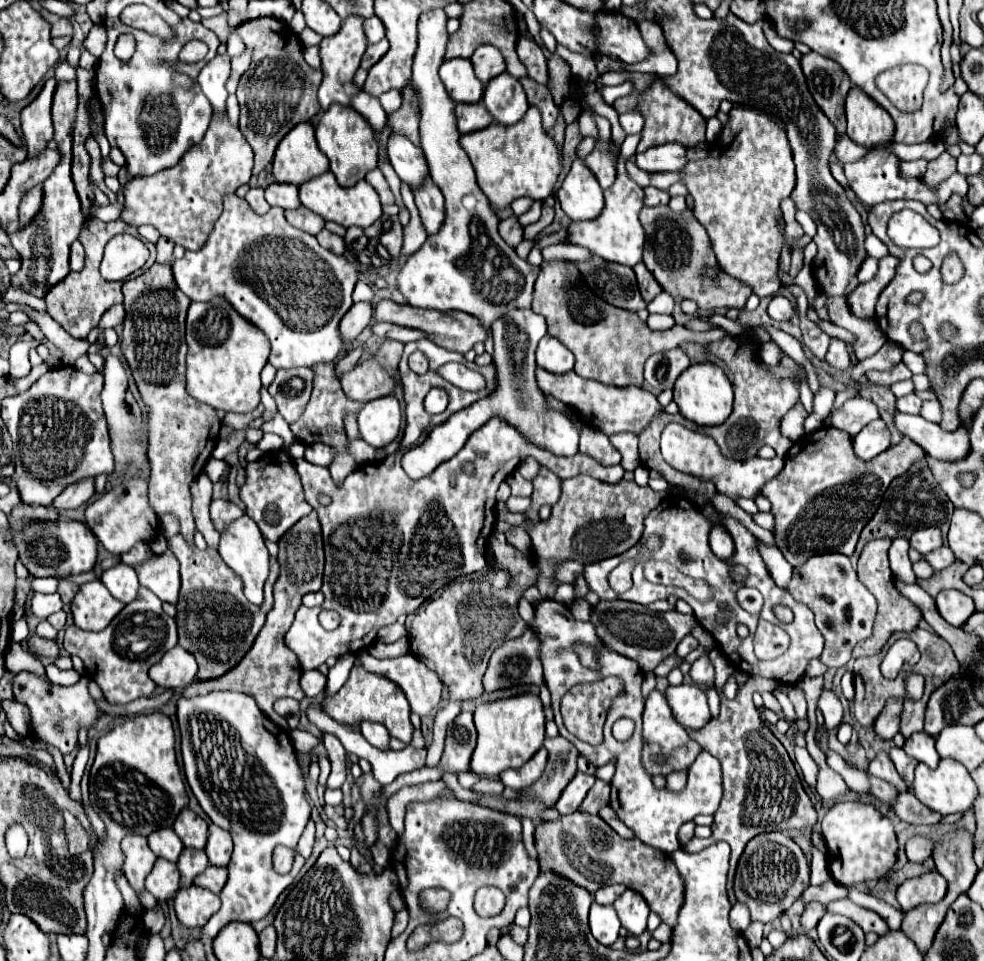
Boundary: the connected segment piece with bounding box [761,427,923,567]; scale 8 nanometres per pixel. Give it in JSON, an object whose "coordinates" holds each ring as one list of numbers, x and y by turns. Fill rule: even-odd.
{"coordinates":[[821,427,793,443,785,457,785,469,761,489,761,495,771,501,775,539,783,557,797,567,811,555,831,551,853,555,859,533,869,523,871,515,875,515,889,483,921,457,923,449,911,443,911,439,903,439,875,459,863,461,855,455,851,437,835,427],[859,479,865,479,865,485,851,485]]}

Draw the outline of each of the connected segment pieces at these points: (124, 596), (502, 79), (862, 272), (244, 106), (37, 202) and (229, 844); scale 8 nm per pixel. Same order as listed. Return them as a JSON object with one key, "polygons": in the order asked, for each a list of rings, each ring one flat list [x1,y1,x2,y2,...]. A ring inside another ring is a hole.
{"polygons":[[[117,563,115,567,107,569,101,575,101,581,109,589,109,593,123,603,131,603,137,597,137,587,139,587,137,573,133,567,125,563]],[[501,73,493,77,483,93,483,103,493,115,493,119,501,125,513,125,527,113,527,97,525,91,511,73]],[[867,257,867,261,863,261,863,265,857,273,857,279,859,281,869,281,877,273,877,269,879,269,879,261,873,259,873,257]],[[263,17,243,23,237,31,243,43,253,49,251,67,243,73,237,87,237,99,241,105,239,129,245,135,251,149,255,151,253,175,257,175,273,161,279,141,297,123,311,121,321,111,317,101,317,89,323,75,319,69,311,69,305,63,301,51,303,45,287,23,273,17],[279,107,281,107,281,119,279,119]],[[41,185,33,187,27,191,27,195,23,197,21,201,21,207,19,207,19,219,21,219,21,227,27,225,37,213,39,213,39,207,41,207,41,199,43,199,43,189]],[[211,823,209,825,209,839,207,839,207,847,205,847,209,863,217,865,217,867,225,867,229,863,231,851,233,851,233,841,231,841,229,831]]]}

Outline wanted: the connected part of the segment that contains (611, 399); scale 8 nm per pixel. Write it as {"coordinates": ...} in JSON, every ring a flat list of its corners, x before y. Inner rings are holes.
{"coordinates":[[543,367,535,369,535,379,539,383,539,389,543,393,553,395,555,399,563,401,565,405,571,407,571,411,575,411,579,415,579,419,585,425,591,425,599,431,603,431,605,435,615,435,615,433,635,433,641,435,641,431,659,415,663,413,663,407,659,405,657,397,641,387,611,387,593,379,583,379,579,377,575,371,563,373,563,375,555,375,545,371]]}

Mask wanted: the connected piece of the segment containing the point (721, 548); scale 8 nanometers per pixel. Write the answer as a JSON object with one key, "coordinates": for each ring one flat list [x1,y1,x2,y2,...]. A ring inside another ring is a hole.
{"coordinates":[[715,527,709,535,709,545,711,545,711,551,719,557,719,559,731,559,733,555,733,539,731,535,723,529,723,527]]}

